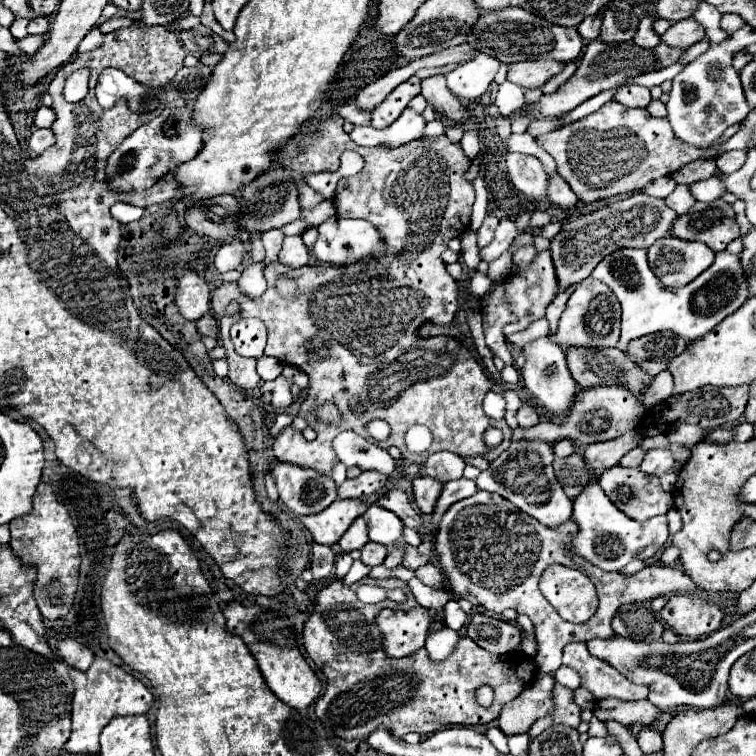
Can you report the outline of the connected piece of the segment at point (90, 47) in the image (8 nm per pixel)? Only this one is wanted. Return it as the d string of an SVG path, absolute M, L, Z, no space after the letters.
M95 26L83 40L81 40L81 44L79 44L79 48L77 48L77 52L75 52L75 58L81 58L83 54L89 54L89 52L93 52L99 44L103 42L103 32Z

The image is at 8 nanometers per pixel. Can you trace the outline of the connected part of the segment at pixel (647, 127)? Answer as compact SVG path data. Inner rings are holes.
M613 100L603 104L595 114L575 122L575 126L565 126L549 134L543 134L537 138L537 142L555 158L559 176L571 186L571 190L583 202L595 202L599 198L611 198L617 194L633 192L635 188L643 188L661 176L671 176L673 172L677 172L679 168L693 160L711 160L713 156L719 154L719 148L711 148L707 152L691 150L691 146L675 138L667 118L655 118L647 114L645 108L627 108Z

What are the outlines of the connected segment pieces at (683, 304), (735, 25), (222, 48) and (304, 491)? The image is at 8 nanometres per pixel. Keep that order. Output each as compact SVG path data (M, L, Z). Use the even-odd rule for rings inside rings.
M641 248L615 250L595 266L591 278L607 284L623 308L621 338L617 344L623 352L627 352L625 346L633 338L661 330L671 330L685 342L693 342L695 338L701 338L703 334L713 330L723 318L733 314L747 300L747 284L743 282L739 256L733 256L729 252L719 252L711 268L707 268L691 284L677 290L665 288L659 282L659 278L647 264L647 252Z
M723 14L720 22L720 26L725 32L735 32L735 30L739 30L741 26L745 26L745 24L743 24L743 18L739 18L737 14Z
M207 26L181 30L181 40L183 40L187 52L193 54L195 58L199 58L203 52L225 54L227 48L229 48L229 44L221 36L217 36L211 28L207 28Z
M275 464L271 470L279 500L295 514L319 514L337 498L337 486L331 476L323 476L295 464Z

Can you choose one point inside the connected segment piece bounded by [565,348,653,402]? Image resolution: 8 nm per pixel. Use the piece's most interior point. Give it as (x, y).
(607, 367)

